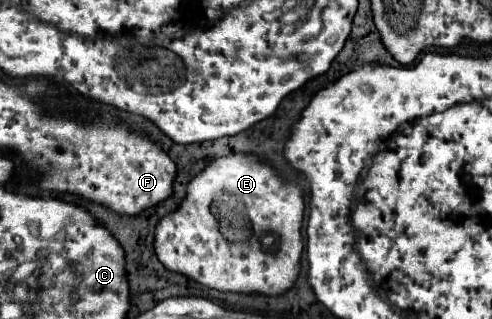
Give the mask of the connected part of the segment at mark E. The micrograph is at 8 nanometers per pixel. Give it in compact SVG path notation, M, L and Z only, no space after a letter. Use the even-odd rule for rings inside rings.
M227 155L211 161L195 179L191 179L191 183L187 185L187 197L179 205L179 209L159 221L155 229L155 251L159 261L169 271L183 273L201 285L219 291L279 295L291 289L299 275L299 257L303 251L301 243L303 209L305 203L299 185L283 183L269 165L261 163L253 155ZM273 221L279 221L279 239L281 239L279 253L275 255L271 255L261 247L261 235L269 229L275 229Z

